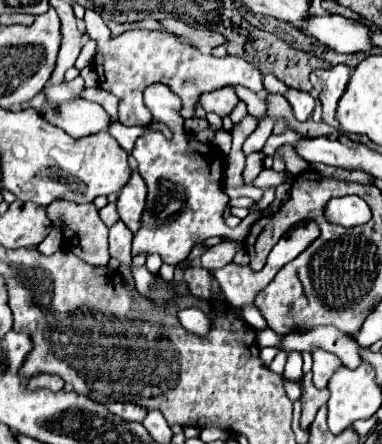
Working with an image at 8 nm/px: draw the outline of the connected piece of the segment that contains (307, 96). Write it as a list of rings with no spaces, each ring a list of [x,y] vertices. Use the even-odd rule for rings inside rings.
[[[284,86],[282,90],[284,90],[282,94],[292,104],[294,116],[298,120],[308,120],[312,116],[312,110],[314,110],[314,98],[312,98],[312,94],[310,92],[302,92],[302,90],[294,90],[294,88],[288,88],[288,86]]]

